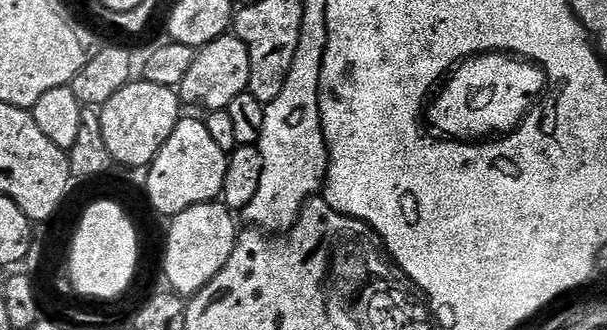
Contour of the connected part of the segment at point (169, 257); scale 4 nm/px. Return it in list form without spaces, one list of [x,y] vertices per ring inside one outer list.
[[[222,201],[202,202],[170,219],[167,230],[167,247],[163,250],[163,274],[172,291],[180,296],[196,294],[229,260],[235,247],[236,215]]]

